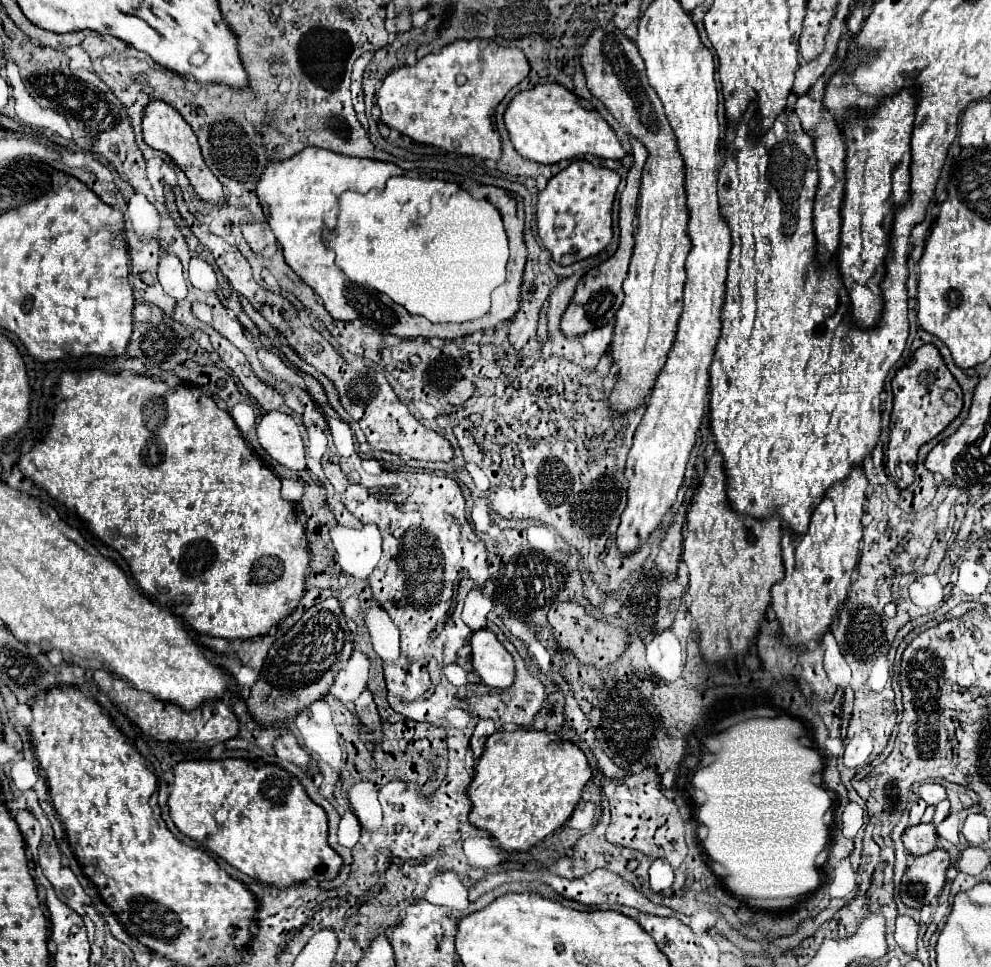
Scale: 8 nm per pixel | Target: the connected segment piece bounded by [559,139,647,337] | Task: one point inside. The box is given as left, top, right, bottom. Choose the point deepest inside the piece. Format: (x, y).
(599, 294)

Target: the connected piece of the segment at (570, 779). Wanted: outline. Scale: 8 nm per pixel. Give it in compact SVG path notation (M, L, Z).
M517 729L509 733L509 739L503 735L495 735L485 743L483 755L477 759L475 779L471 779L467 787L467 797L473 805L469 821L477 829L489 831L489 835L499 841L499 847L527 851L529 847L541 843L547 835L551 835L569 821L573 809L581 801L583 787L589 779L591 769L587 767L587 757L583 755L583 751L555 733L539 729Z

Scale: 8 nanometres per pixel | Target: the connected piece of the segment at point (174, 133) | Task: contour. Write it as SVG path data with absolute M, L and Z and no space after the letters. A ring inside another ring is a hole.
M151 101L145 107L145 115L143 115L143 139L145 139L145 143L149 147L165 151L183 169L183 173L189 177L195 193L203 201L207 201L207 203L211 203L215 207L223 207L225 205L223 185L217 181L217 177L211 173L211 169L203 161L203 155L201 155L201 149L199 149L199 143L197 143L197 137L195 137L193 129L181 117L181 113L177 109L173 109L171 105L167 105L163 101Z

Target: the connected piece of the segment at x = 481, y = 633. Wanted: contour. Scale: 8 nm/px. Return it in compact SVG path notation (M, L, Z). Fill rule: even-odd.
M489 629L473 631L471 637L471 663L473 671L489 687L509 687L513 683L513 657L499 643L497 635Z

